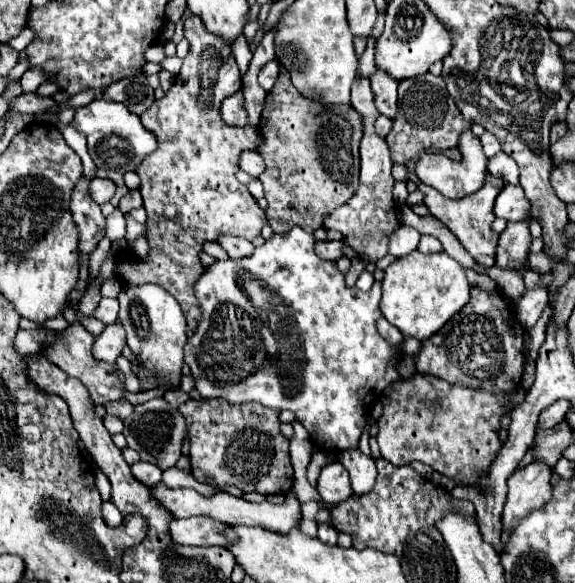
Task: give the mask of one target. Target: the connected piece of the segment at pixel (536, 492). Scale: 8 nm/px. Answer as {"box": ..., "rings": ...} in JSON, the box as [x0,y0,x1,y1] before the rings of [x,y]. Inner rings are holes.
{"box":[503,460,553,530],"rings":[[[535,460],[511,474],[507,480],[509,492],[503,510],[505,528],[513,530],[531,510],[547,504],[547,498],[551,496],[551,474],[553,468]]]}

